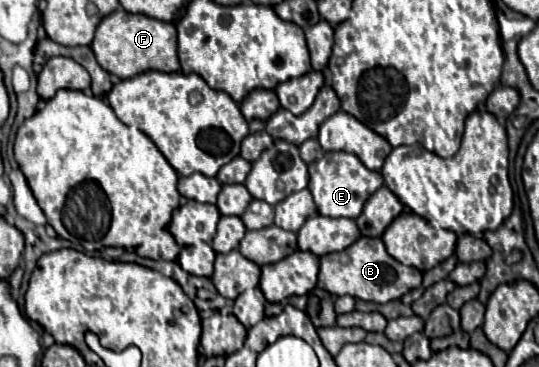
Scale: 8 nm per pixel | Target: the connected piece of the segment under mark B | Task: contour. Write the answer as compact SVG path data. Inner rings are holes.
M359 238L351 246L347 246L341 252L325 254L321 258L321 268L319 268L319 282L323 290L327 290L333 296L353 296L365 302L377 302L385 304L391 300L401 298L403 294L415 290L421 286L421 272L411 266L403 266L395 258L391 258L381 242L381 238ZM339 258L349 258L349 262L341 262Z

